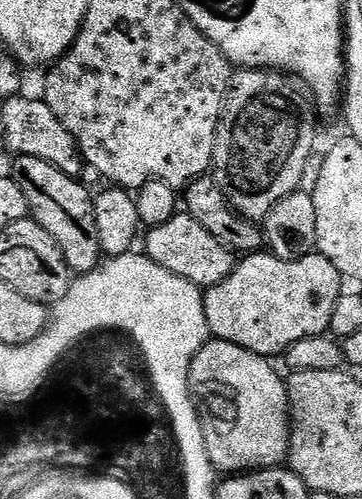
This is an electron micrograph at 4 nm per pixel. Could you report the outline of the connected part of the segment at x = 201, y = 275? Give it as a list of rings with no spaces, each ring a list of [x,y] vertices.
[[[175,214],[168,218],[168,222],[149,229],[145,236],[144,255],[147,258],[164,266],[164,270],[172,270],[172,274],[192,282],[200,289],[216,286],[234,272],[235,253],[224,246],[224,242],[212,238],[212,234],[208,234],[208,230],[204,230],[204,226],[200,226],[200,222],[196,222],[196,218],[189,214]]]

